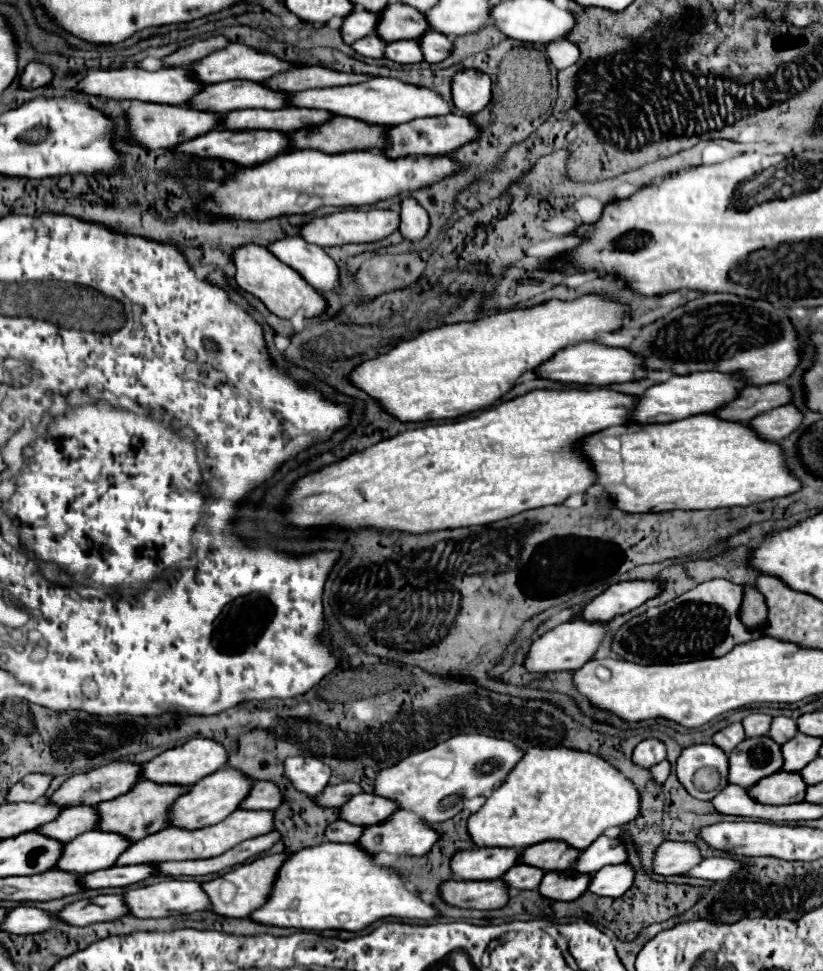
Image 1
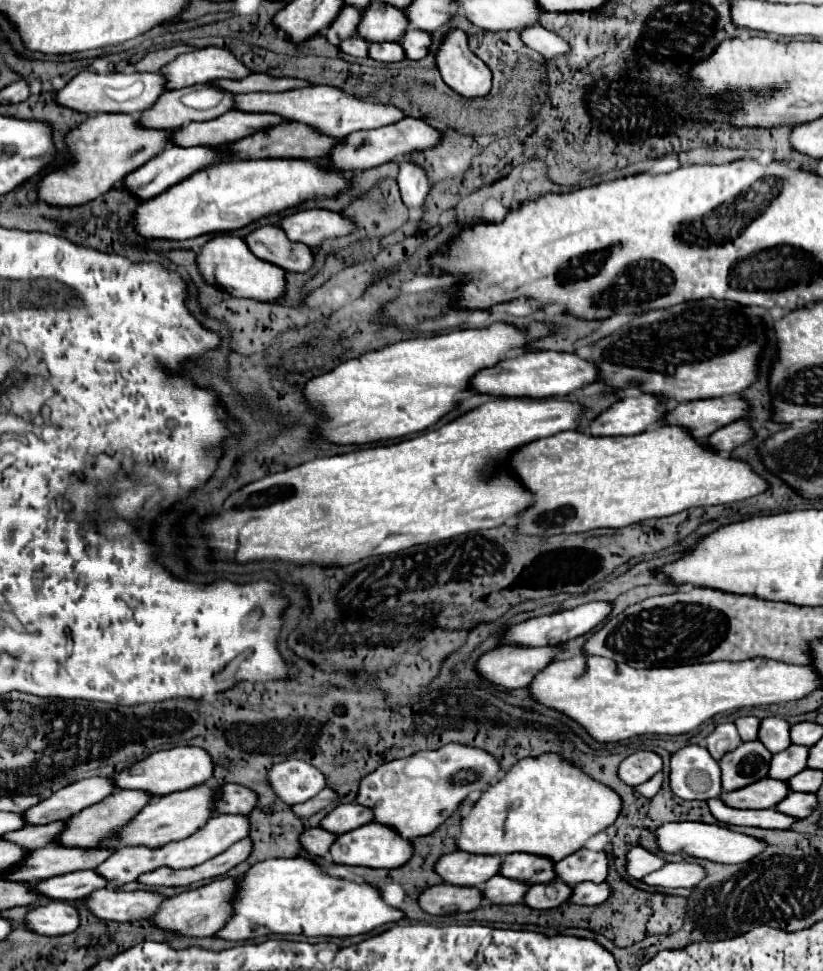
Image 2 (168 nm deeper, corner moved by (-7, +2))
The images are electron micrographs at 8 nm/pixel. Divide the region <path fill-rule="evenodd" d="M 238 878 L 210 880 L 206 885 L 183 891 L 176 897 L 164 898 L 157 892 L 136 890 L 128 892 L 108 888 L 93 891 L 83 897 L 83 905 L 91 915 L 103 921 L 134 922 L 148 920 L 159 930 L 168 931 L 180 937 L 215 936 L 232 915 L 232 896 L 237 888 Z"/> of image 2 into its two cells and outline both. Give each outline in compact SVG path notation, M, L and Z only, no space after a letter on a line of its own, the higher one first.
M238 878L210 880L206 885L183 891L176 897L164 898L162 906L150 917L150 924L159 930L168 931L180 937L215 936L232 915L232 896L237 888Z
M104 888L93 891L82 900L87 911L99 920L134 922L149 921L162 906L164 897L147 890L128 892Z

